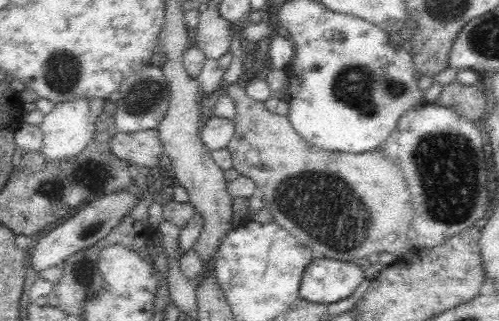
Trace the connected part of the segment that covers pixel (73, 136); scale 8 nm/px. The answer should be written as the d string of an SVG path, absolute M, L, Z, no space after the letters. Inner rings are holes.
M89 100L58 103L39 127L43 134L41 154L46 162L76 157L92 141L96 117L90 114Z

